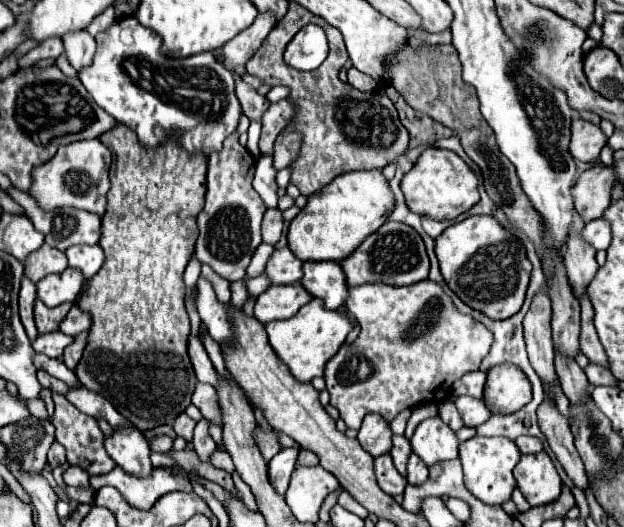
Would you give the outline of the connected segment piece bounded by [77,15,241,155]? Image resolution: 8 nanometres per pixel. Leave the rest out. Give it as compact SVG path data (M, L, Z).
M135 15L117 17L113 25L101 31L93 63L77 73L95 103L119 123L129 125L145 147L155 147L175 137L189 153L203 151L209 155L221 149L241 117L233 75L211 51L183 59L167 57L161 53L161 37L143 27Z

